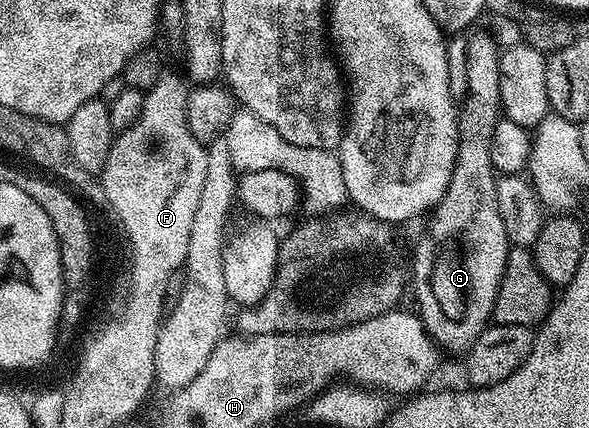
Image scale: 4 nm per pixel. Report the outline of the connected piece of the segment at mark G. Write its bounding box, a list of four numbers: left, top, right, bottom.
[411,35,511,354]

